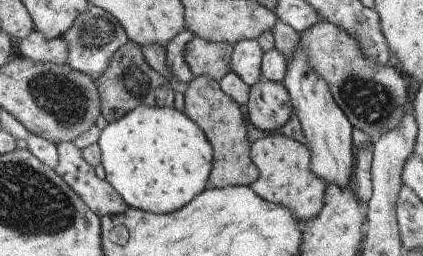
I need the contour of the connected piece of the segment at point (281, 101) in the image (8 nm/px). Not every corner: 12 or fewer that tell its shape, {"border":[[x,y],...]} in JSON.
{"border":[[282,83],[250,86],[249,119],[261,131],[283,127],[294,113]]}

